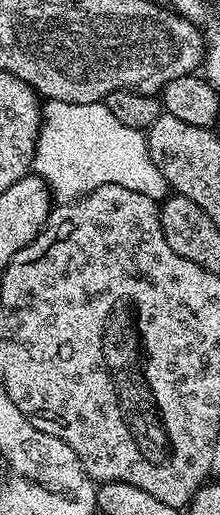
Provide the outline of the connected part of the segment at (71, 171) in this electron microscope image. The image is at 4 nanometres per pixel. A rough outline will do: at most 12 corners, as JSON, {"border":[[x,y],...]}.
{"border":[[46,100],[31,169],[52,200],[171,193],[146,134]]}

